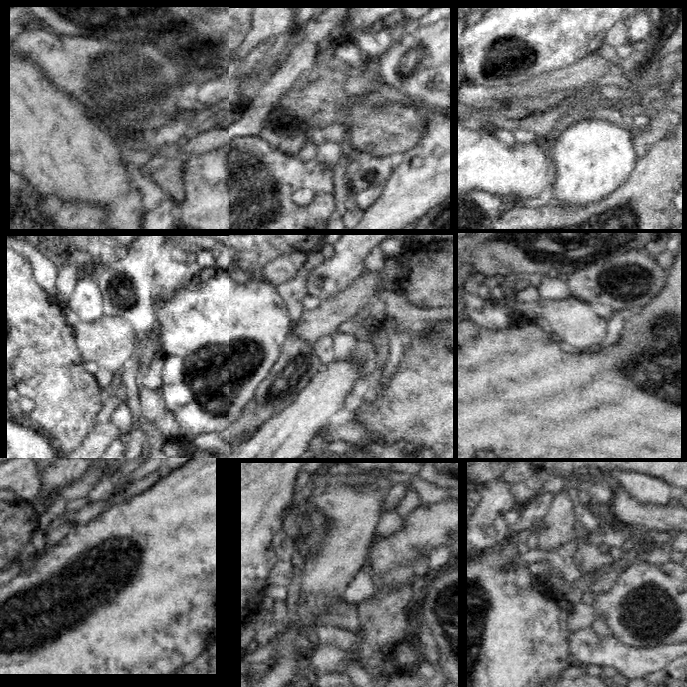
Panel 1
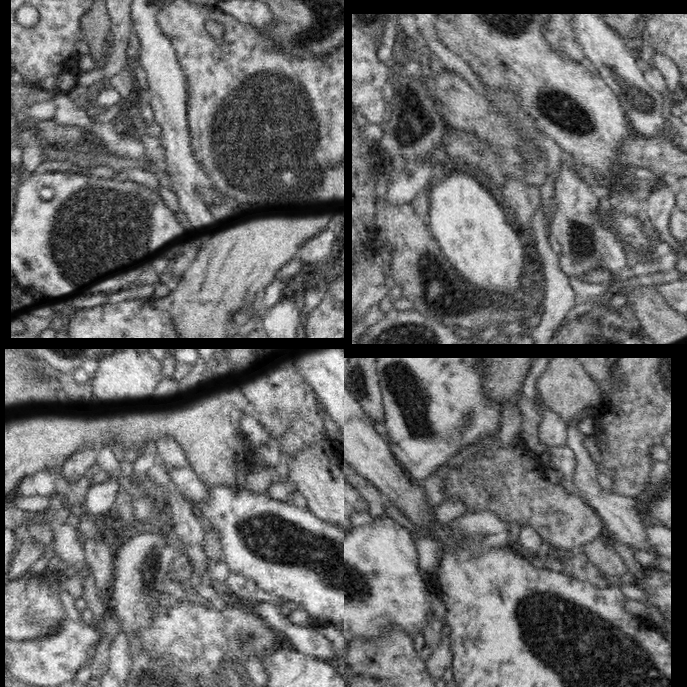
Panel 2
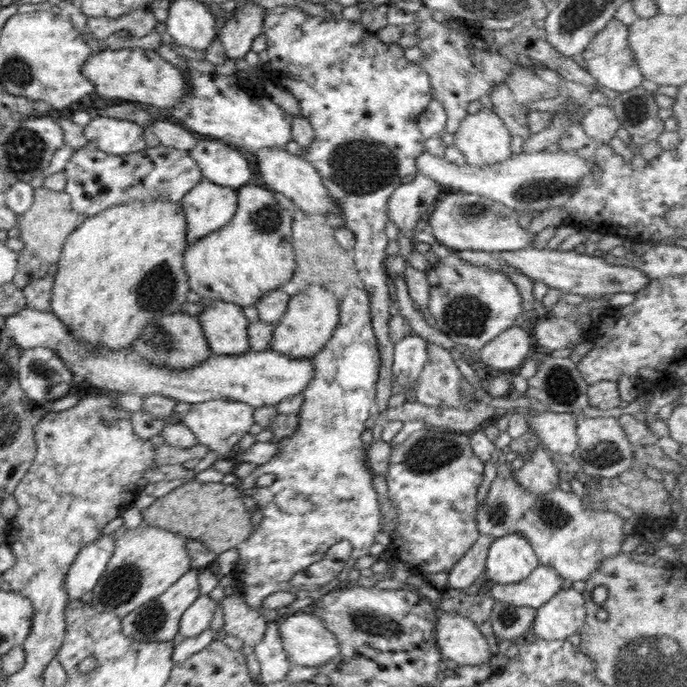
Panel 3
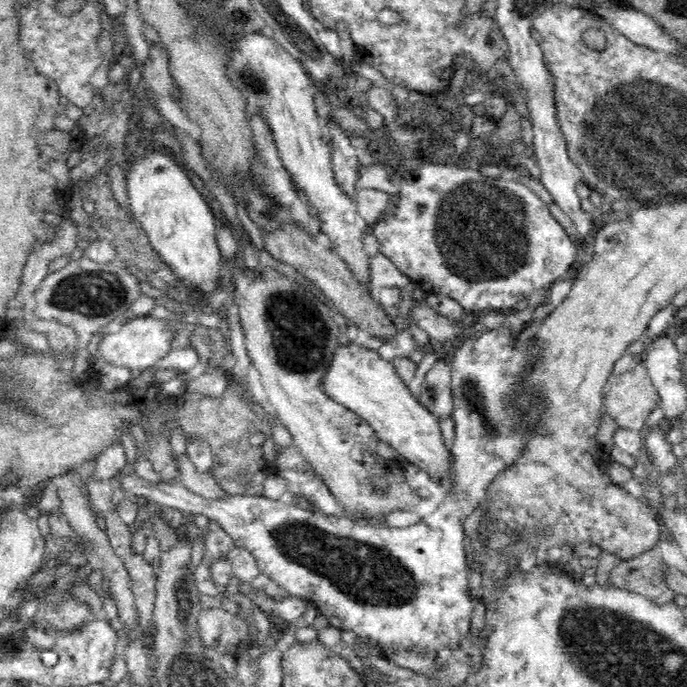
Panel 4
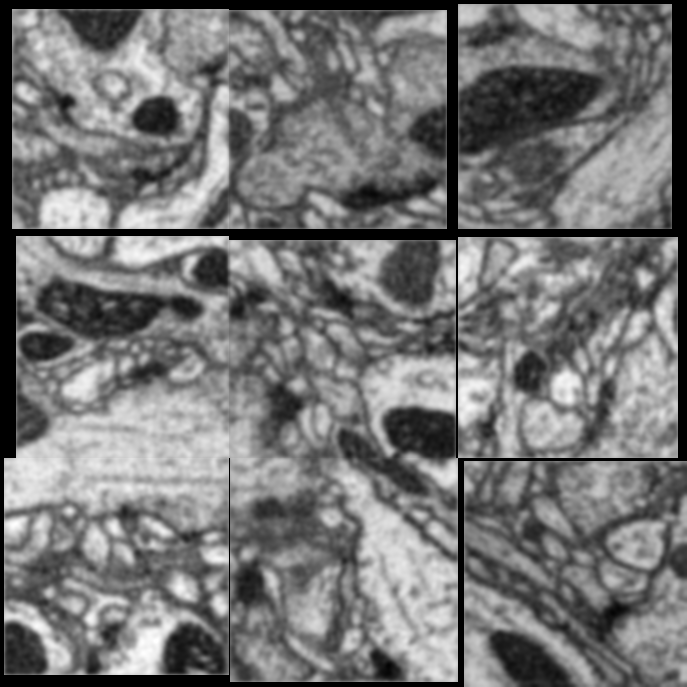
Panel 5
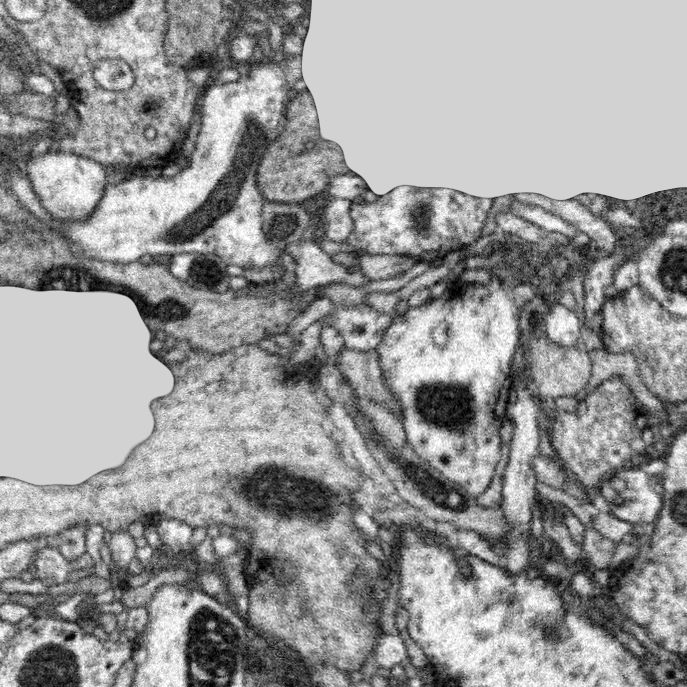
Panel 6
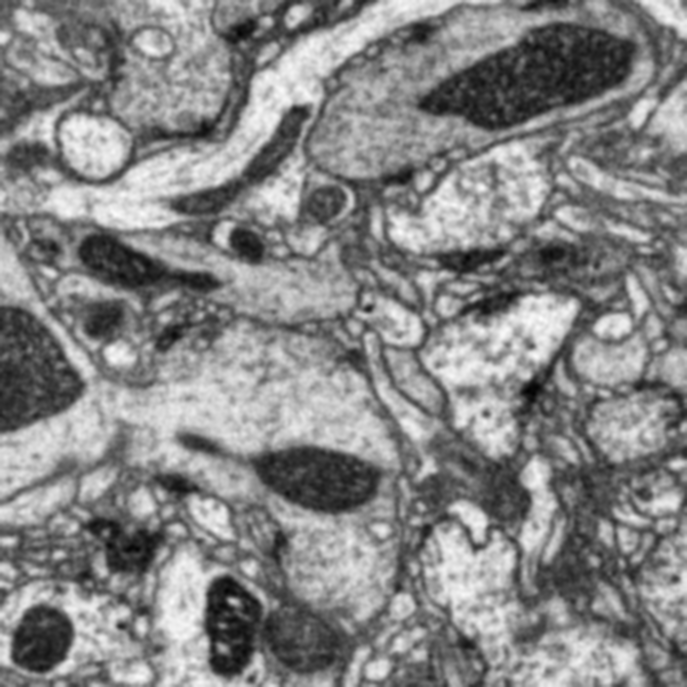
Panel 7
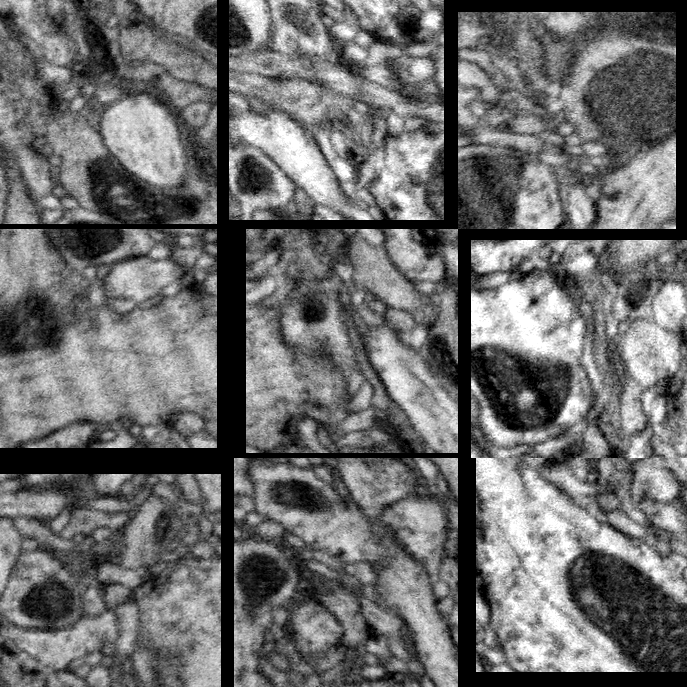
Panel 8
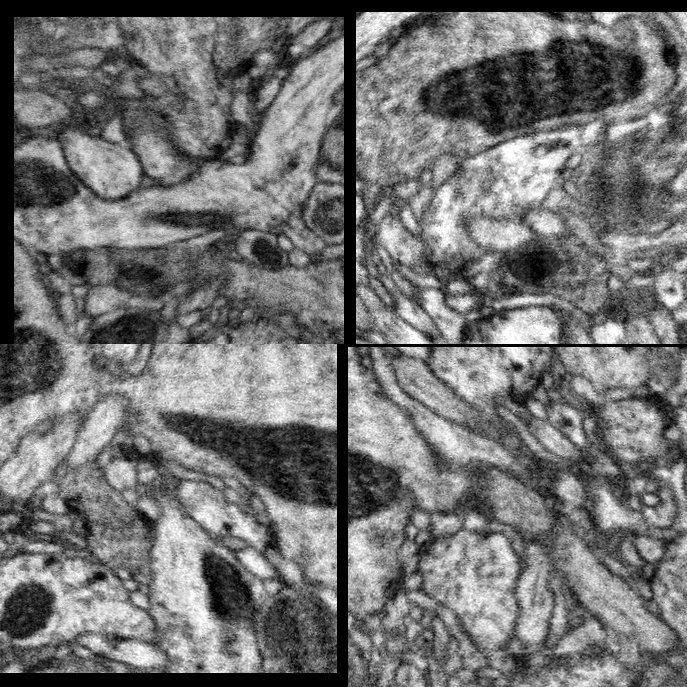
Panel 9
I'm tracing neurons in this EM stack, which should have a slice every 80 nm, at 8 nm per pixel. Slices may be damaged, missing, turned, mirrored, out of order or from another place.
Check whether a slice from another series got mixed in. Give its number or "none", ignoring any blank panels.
3

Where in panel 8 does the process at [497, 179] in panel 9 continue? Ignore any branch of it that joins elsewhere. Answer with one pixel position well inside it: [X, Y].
[470, 205]

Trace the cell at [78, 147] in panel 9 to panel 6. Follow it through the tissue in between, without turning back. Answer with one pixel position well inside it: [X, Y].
[70, 187]

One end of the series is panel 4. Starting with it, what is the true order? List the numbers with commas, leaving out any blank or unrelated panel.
4, 2, 8, 1, 5, 6, 7, 9

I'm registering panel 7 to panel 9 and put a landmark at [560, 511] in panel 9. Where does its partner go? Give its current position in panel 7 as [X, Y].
[548, 505]

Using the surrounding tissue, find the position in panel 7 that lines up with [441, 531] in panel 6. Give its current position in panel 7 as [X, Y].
[461, 496]

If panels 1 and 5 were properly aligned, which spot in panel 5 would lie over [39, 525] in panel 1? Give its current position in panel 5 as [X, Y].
[603, 629]

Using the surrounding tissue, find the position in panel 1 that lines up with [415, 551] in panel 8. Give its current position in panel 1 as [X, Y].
[314, 561]

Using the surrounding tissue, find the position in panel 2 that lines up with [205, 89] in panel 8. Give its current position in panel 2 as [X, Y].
[539, 168]

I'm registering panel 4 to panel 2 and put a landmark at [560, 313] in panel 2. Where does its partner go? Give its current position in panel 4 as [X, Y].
[254, 283]

